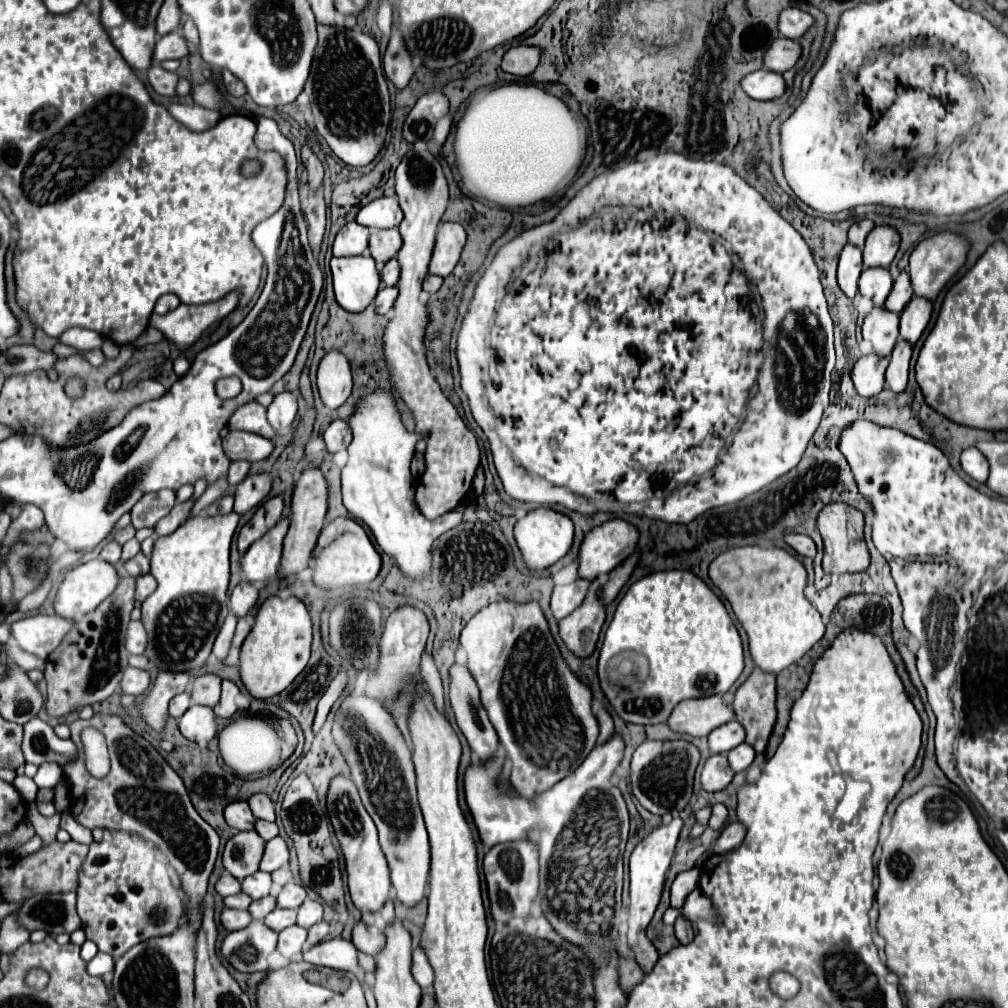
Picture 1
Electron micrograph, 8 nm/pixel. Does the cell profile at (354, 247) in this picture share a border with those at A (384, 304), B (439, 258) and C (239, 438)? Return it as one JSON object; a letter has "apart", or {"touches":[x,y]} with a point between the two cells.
{"A":"apart","B":"apart","C":"apart"}

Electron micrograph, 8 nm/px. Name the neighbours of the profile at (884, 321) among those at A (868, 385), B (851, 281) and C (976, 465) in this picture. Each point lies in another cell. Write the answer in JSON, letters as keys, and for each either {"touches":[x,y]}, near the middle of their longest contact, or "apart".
{"A":{"touches":[880,355]},"B":"apart","C":"apart"}

